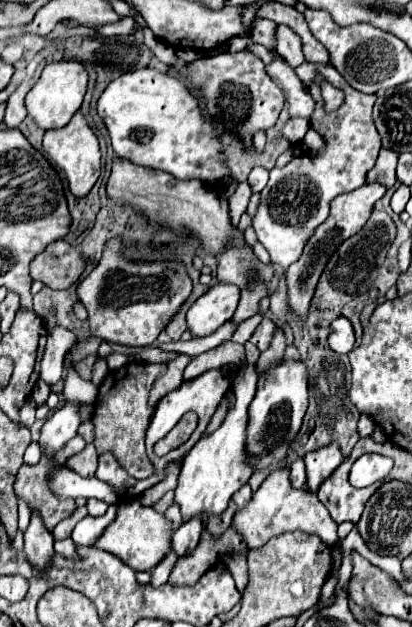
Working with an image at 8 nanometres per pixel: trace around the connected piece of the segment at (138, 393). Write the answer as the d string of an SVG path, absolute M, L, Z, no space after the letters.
M180 355L170 363L128 363L120 371L110 373L100 387L92 415L92 423L96 429L96 451L110 451L118 459L118 463L136 479L146 479L154 475L154 465L150 463L144 449L146 429L150 425L156 403L166 393L182 385L182 371L190 363L190 359L190 355Z

